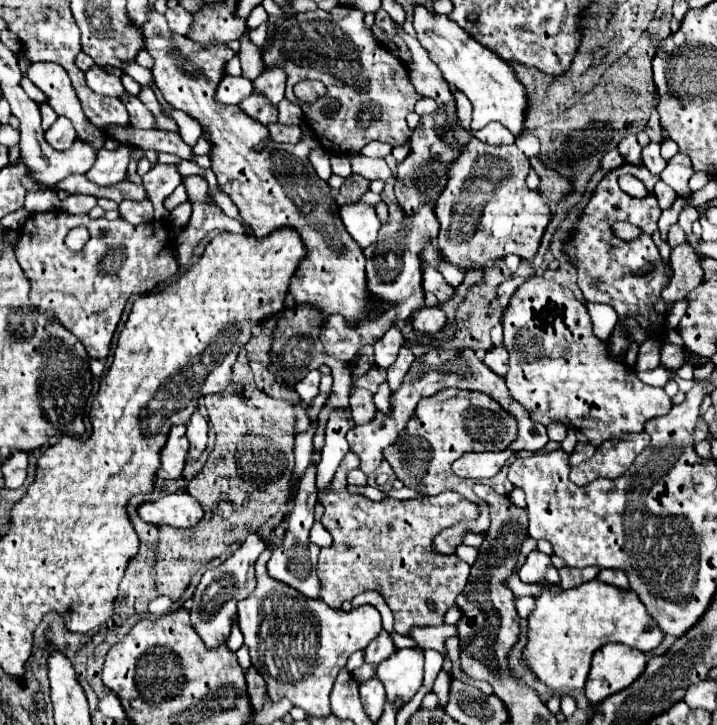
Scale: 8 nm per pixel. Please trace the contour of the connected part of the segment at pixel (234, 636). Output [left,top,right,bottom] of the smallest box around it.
[227,616,243,653]

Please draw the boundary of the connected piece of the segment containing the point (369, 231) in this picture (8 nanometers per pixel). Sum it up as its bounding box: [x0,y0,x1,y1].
[340,202,380,246]

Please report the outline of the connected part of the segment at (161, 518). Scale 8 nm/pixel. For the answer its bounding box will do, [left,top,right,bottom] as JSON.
[138,492,204,528]

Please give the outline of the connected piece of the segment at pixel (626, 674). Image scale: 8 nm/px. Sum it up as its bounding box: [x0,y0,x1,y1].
[586,644,646,704]

